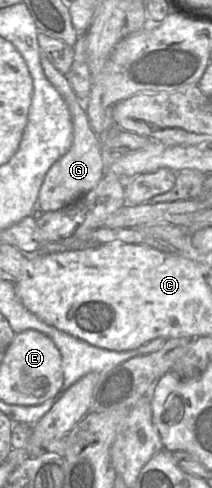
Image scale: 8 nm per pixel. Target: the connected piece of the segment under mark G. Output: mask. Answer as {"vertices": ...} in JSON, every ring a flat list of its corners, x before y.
{"vertices":[[43,53,41,65,47,79,65,100,73,125,73,142,70,149,50,167,39,191,37,210,49,212,64,208,93,189,104,176,106,168,99,136,91,128,85,107,79,103,66,75,59,72]]}

